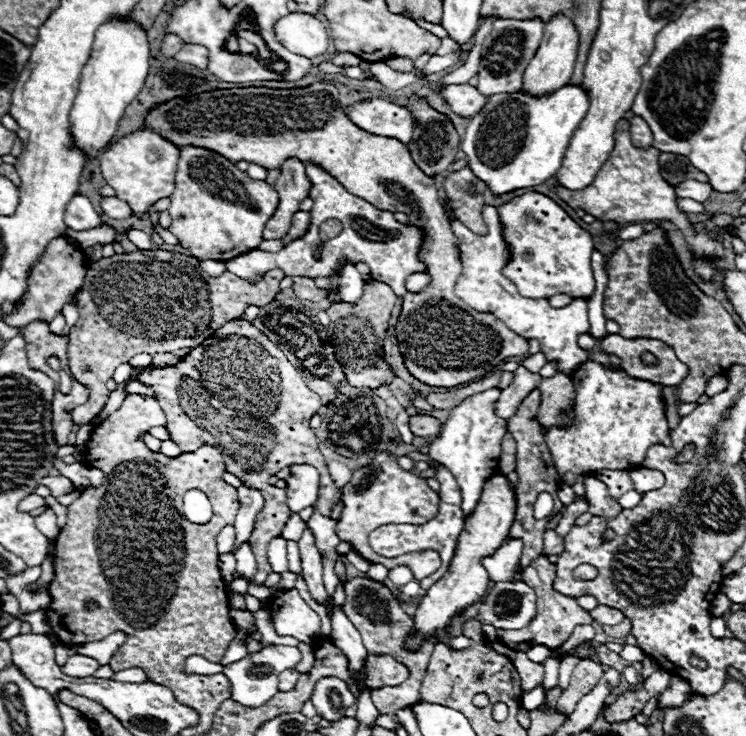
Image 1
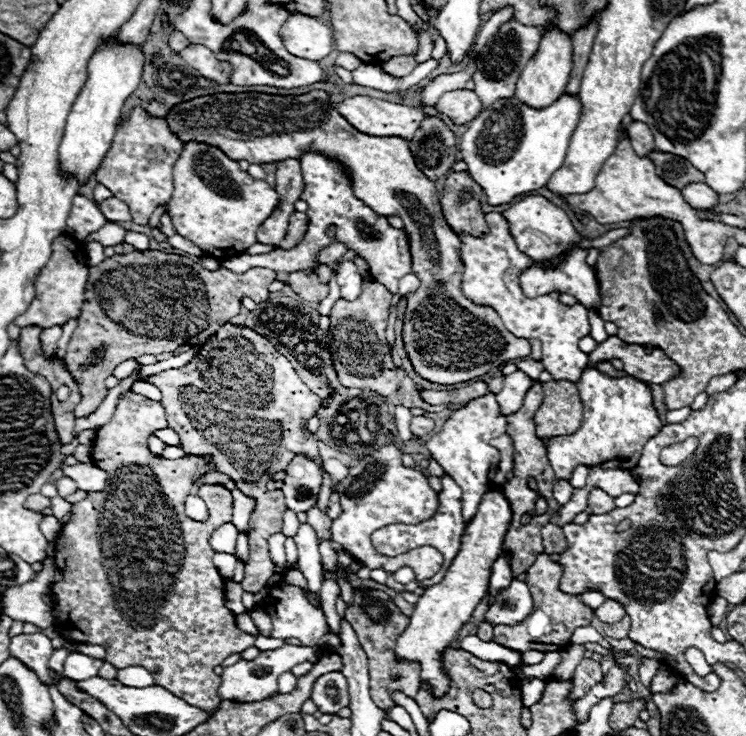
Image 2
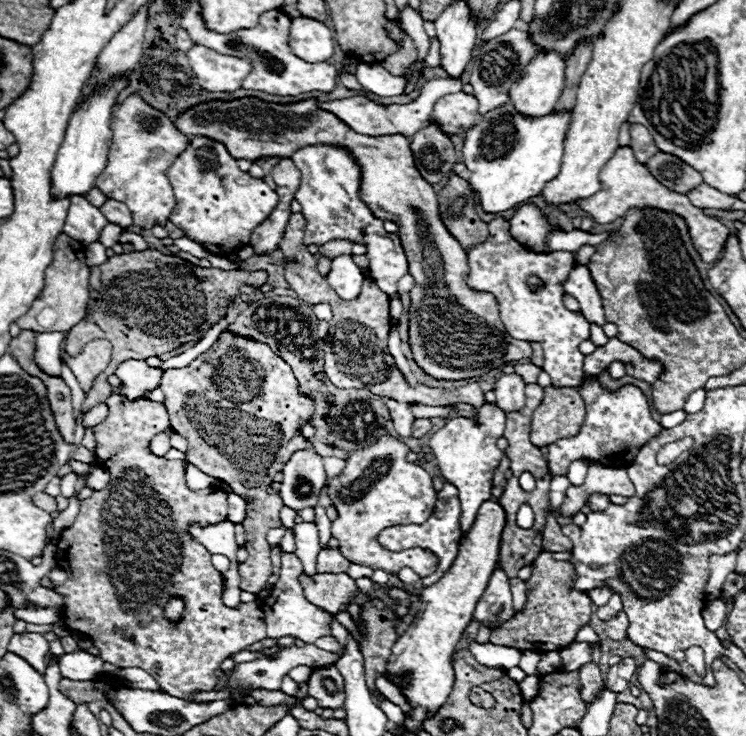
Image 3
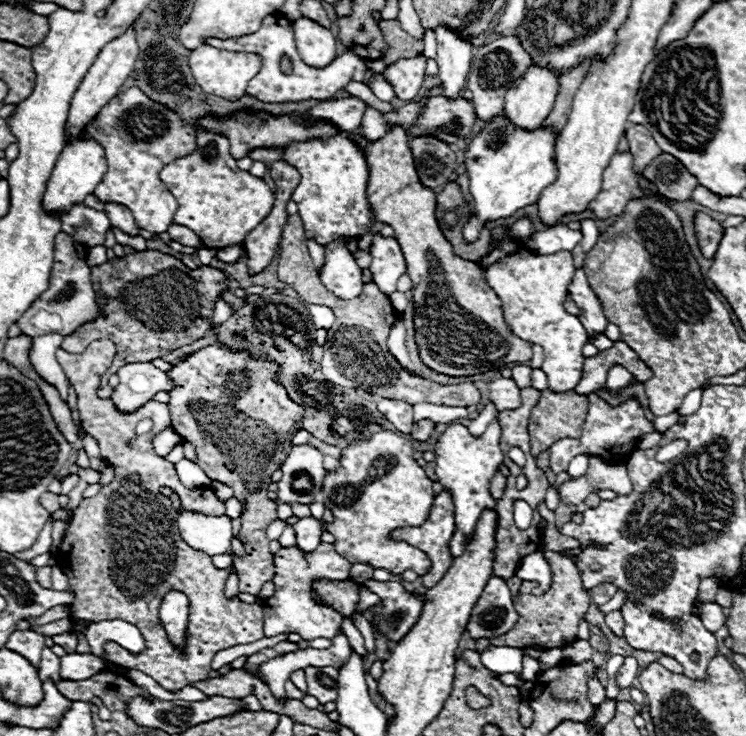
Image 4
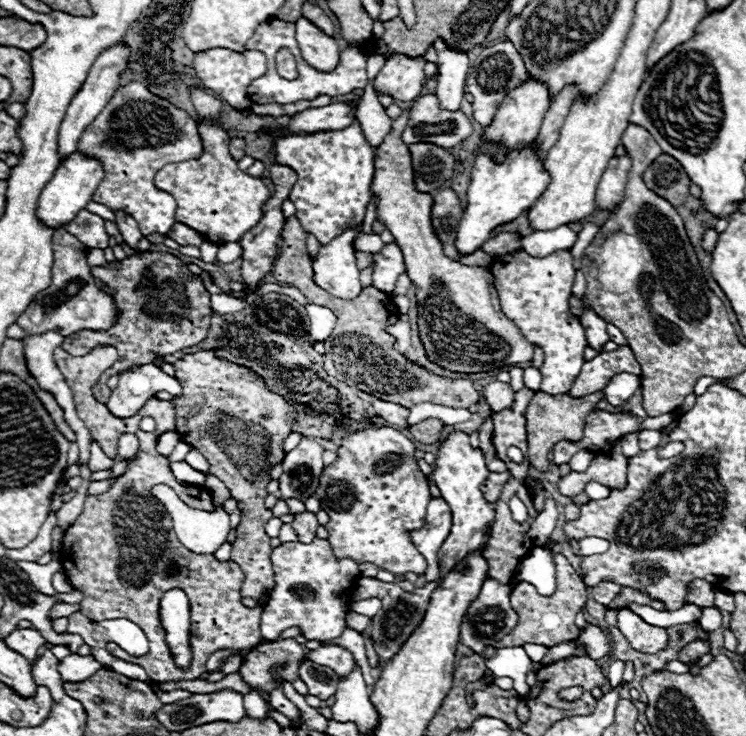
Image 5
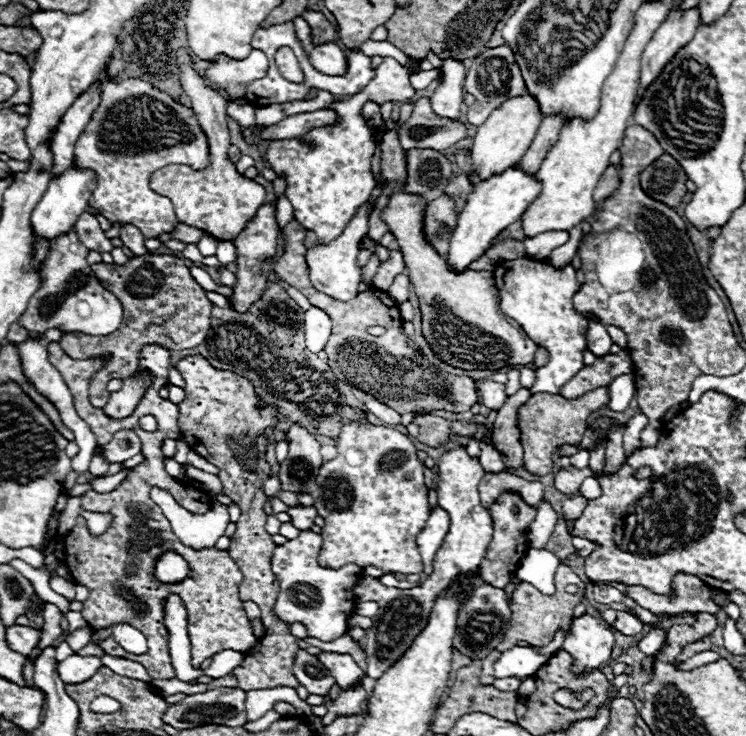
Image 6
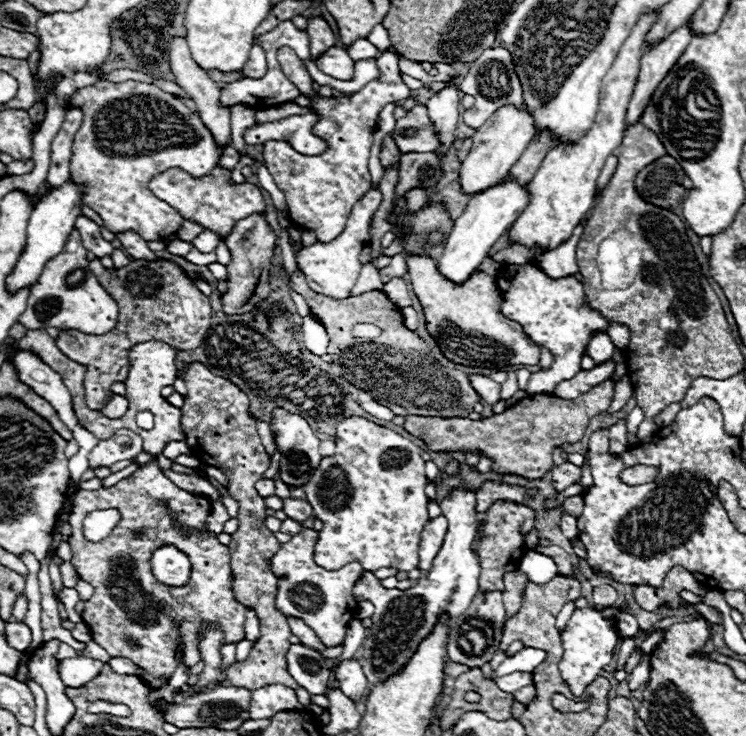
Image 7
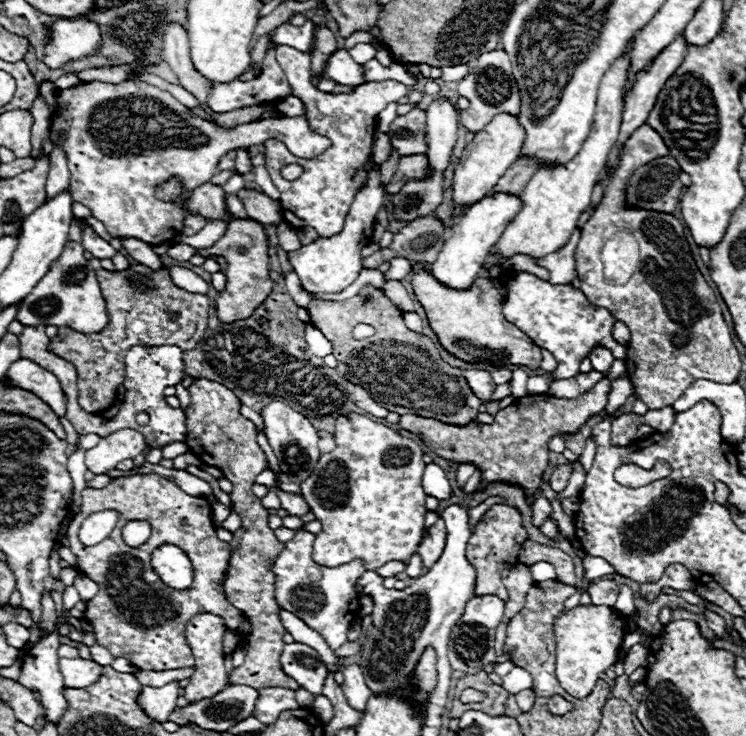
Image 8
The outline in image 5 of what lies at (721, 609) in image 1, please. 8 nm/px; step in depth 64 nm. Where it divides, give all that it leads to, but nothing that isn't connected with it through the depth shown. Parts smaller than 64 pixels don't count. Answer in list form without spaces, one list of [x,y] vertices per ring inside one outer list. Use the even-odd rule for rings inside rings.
[[[704,608],[702,616],[698,618],[698,624],[704,632],[714,632],[722,626],[722,614],[718,608]]]

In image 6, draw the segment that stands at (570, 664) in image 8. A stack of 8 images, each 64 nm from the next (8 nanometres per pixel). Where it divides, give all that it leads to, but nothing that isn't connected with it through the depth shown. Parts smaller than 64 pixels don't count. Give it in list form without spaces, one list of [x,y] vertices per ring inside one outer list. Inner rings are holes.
[[[588,612],[574,618],[562,648],[572,656],[572,672],[586,674],[608,664],[614,648],[614,630]]]

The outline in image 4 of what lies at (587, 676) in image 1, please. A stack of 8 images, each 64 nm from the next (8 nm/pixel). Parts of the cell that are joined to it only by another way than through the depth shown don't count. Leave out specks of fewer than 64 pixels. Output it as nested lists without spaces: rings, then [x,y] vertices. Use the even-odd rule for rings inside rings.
[[[594,678],[594,680],[588,682],[588,696],[590,696],[592,704],[600,704],[604,700],[604,696],[606,696],[604,694],[604,686],[600,684],[598,678]]]

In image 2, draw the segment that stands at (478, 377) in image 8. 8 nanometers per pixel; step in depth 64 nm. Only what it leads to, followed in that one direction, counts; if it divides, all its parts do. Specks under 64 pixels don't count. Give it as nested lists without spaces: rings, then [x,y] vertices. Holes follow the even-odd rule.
[[[516,370],[514,374],[504,376],[504,386],[502,390],[496,394],[496,402],[502,410],[502,414],[514,414],[520,410],[524,396],[528,392],[528,388],[534,384],[534,380],[530,380],[524,372]]]

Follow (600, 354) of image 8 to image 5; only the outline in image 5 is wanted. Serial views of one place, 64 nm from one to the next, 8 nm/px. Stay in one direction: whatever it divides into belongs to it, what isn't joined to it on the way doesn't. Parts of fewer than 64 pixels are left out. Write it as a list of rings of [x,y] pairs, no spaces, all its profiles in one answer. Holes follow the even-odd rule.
[[[584,310],[584,314],[580,314],[580,320],[586,330],[588,346],[592,346],[596,352],[602,352],[604,344],[610,342],[608,332],[606,332],[606,322],[598,314],[594,314],[592,310]]]

